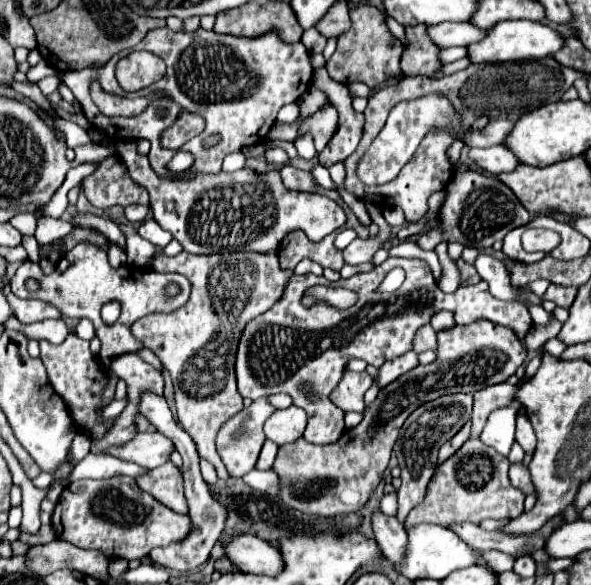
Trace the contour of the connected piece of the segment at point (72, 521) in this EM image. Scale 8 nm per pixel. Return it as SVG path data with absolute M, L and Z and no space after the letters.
M113 477L113 479L81 479L73 481L71 487L67 485L55 505L53 511L53 529L57 539L73 543L81 549L97 549L109 559L143 559L151 553L155 547L165 547L177 539L185 537L185 531L189 531L189 517L179 515L165 505L157 503L157 499L145 495L131 477Z

